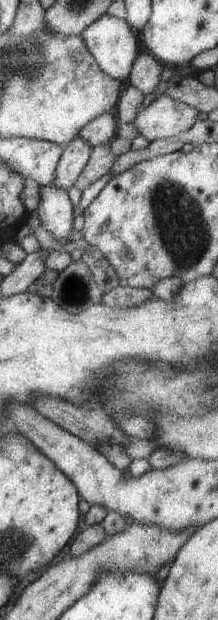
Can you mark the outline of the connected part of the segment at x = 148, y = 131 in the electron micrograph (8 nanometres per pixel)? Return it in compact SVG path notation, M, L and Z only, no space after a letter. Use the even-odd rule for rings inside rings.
M161 94L131 121L139 135L149 142L171 138L185 132L196 123L199 111L184 102Z

